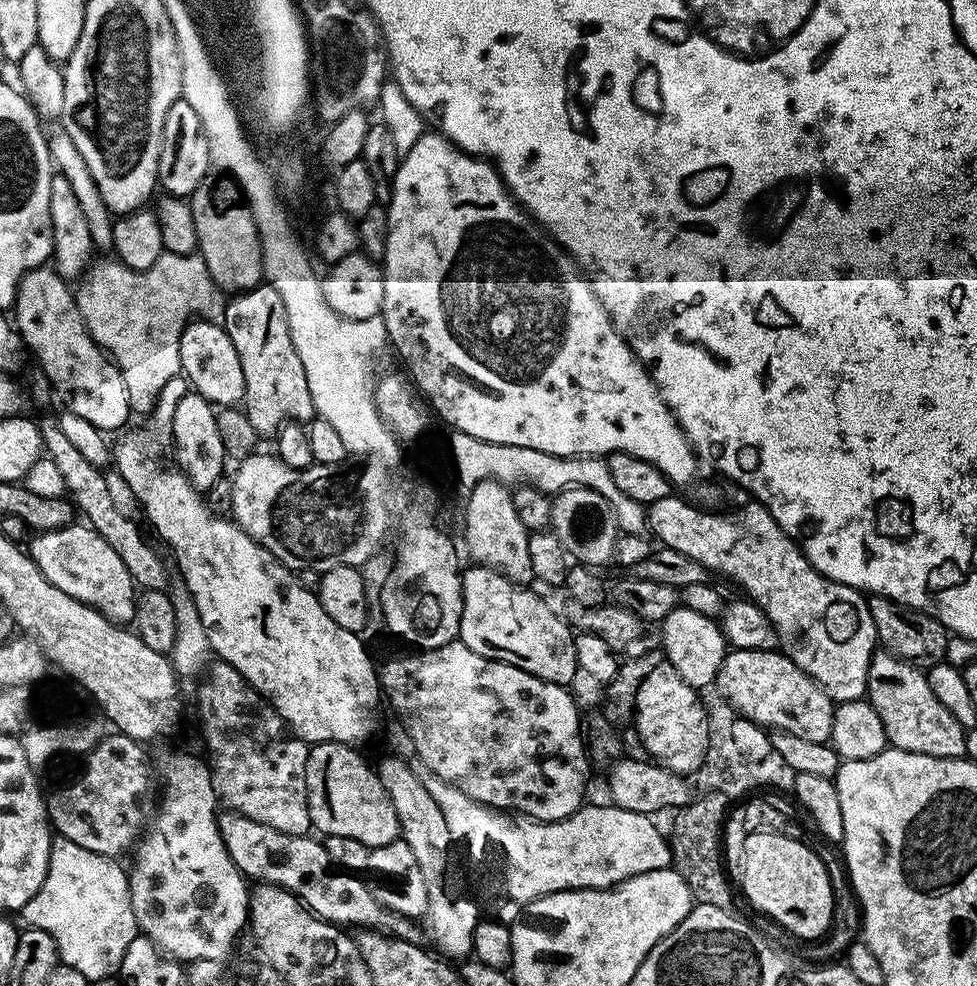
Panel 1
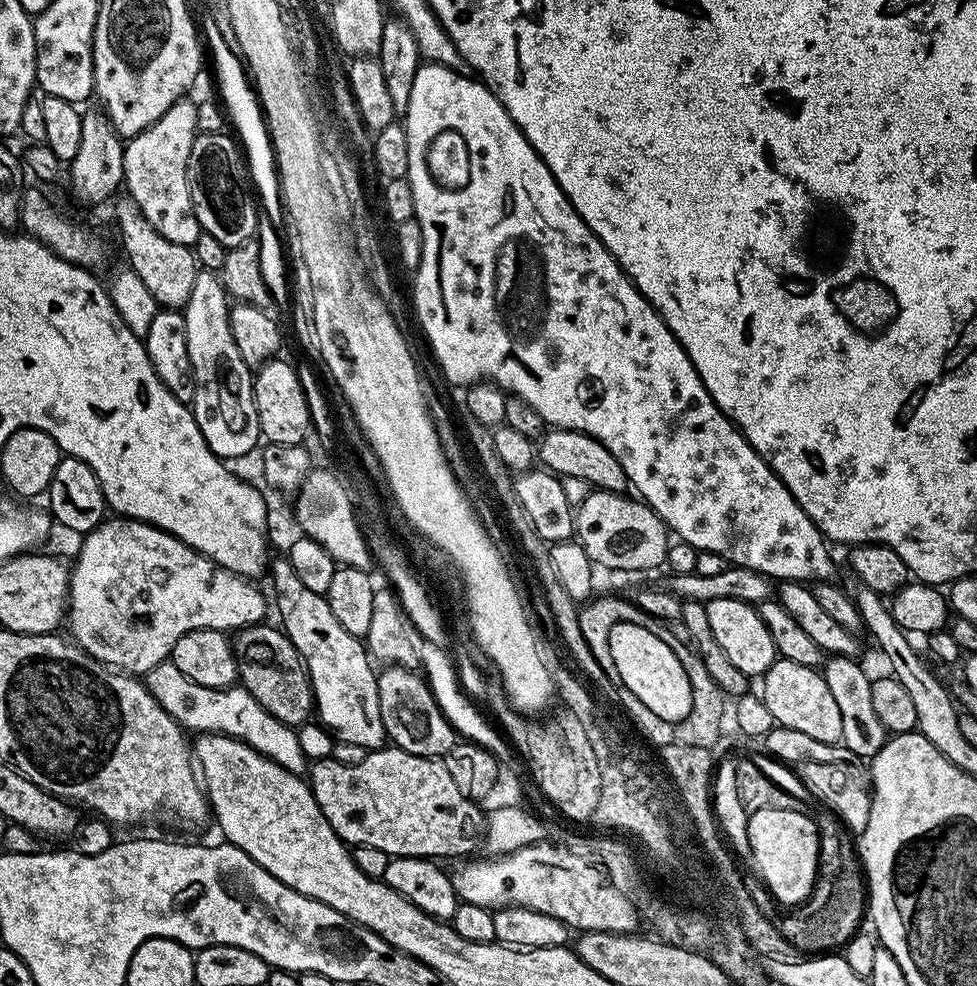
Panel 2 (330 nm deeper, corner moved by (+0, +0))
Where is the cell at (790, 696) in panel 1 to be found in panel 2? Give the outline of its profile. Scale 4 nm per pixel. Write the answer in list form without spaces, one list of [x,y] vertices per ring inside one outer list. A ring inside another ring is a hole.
[[[778,658],[764,673],[762,683],[762,699],[770,706],[770,714],[774,714],[779,727],[802,730],[802,734],[810,734],[810,738],[818,738],[818,742],[841,743],[842,713],[838,710],[838,702],[834,702],[834,694],[830,694],[830,686],[826,686],[817,669]]]

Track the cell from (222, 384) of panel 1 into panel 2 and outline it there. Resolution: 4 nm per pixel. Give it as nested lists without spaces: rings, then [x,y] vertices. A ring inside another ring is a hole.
[[[121,195],[115,204],[116,224],[120,227],[120,240],[124,243],[125,254],[128,255],[127,263],[138,274],[138,278],[142,278],[142,283],[150,289],[150,294],[154,294],[161,309],[183,309],[190,298],[198,271],[195,251],[187,244],[175,244],[170,242],[170,238],[162,238],[162,234],[158,234],[158,230],[154,230],[154,226],[146,222],[142,210],[131,196]]]

